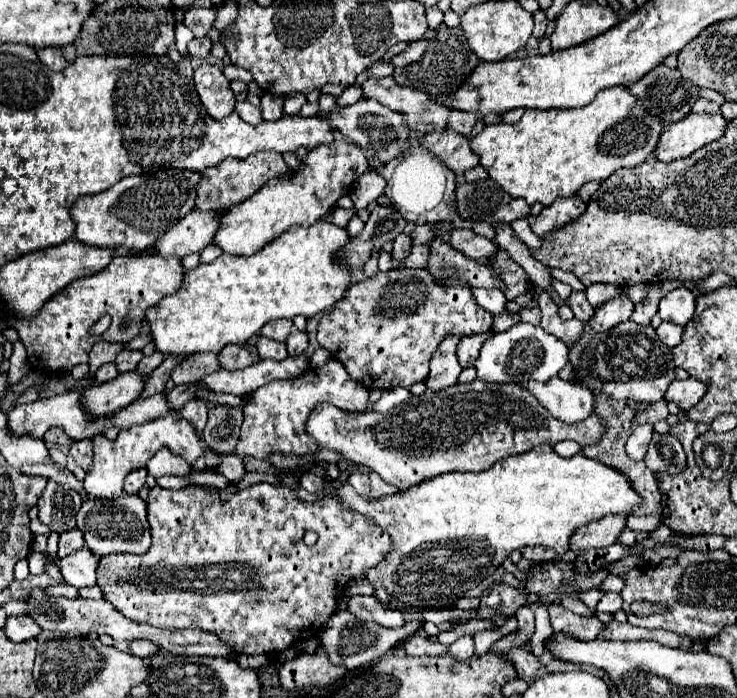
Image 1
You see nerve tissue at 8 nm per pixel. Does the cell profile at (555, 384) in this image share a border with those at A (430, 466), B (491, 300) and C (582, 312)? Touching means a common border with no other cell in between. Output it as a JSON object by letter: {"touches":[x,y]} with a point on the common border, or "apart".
{"A":{"touches":[548,410]},"B":"apart","C":"apart"}

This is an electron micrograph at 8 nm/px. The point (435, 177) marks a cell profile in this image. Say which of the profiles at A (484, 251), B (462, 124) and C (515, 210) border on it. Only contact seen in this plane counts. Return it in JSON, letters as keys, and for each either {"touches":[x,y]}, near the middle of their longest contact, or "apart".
{"A":{"touches":[475,231]},"B":"apart","C":{"touches":[458,213]}}

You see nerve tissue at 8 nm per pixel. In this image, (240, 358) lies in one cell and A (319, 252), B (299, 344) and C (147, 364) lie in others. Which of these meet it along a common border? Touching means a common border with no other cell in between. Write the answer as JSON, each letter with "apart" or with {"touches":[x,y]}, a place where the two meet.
{"A":{"touches":[231,344]},"B":"apart","C":"apart"}

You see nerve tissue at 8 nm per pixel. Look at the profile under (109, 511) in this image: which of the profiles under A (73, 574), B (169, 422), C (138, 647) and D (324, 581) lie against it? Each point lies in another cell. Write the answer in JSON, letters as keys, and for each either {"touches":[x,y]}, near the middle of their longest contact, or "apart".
{"A":{"touches":[92,552]},"B":{"touches":[103,498]},"C":"apart","D":{"touches":[150,538]}}

